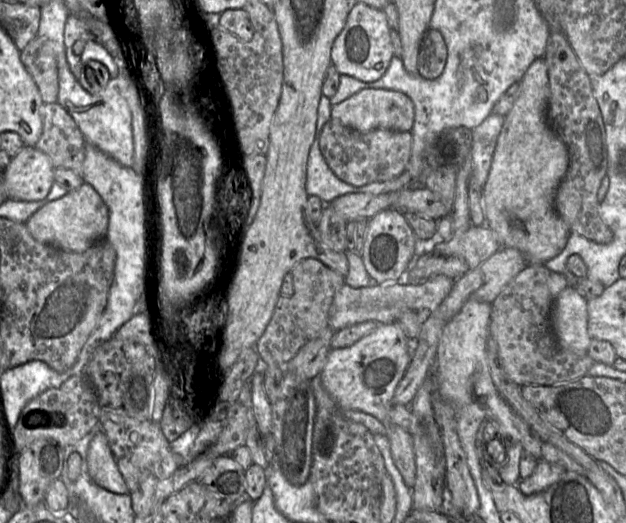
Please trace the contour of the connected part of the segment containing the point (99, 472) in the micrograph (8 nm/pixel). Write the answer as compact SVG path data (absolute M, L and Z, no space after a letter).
M103 430L90 442L87 461L89 476L96 485L116 494L129 492Z

